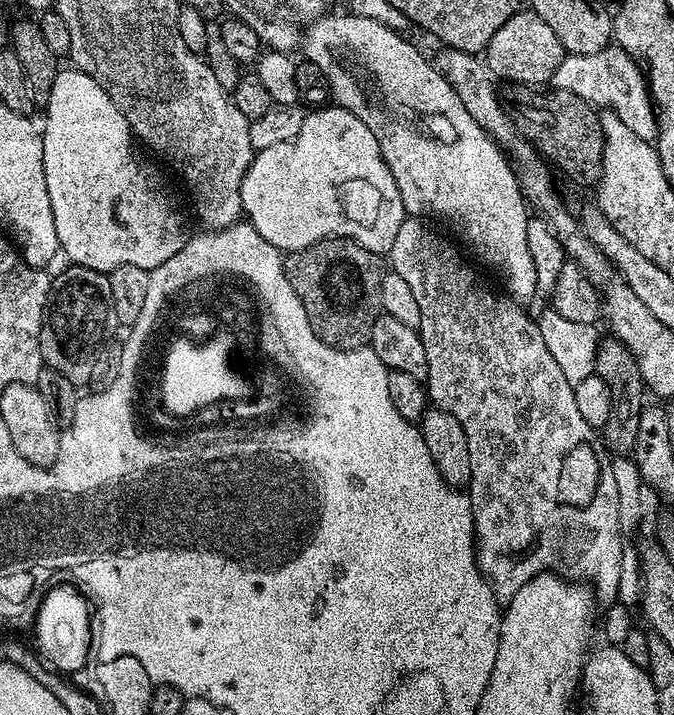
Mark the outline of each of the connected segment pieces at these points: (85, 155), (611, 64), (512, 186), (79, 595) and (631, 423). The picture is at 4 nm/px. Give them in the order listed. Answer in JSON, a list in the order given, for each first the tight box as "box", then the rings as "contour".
[{"box":[42,70,186,274],"contour":[[[60,70],[46,97],[46,104],[48,117],[42,123],[44,173],[63,255],[68,255],[72,264],[105,274],[118,266],[142,266],[151,270],[174,258],[186,243],[180,212],[172,205],[159,174],[146,161],[140,160],[132,127],[126,122],[122,110],[114,106],[114,98],[110,98],[110,94],[106,94],[90,74]]]},{"box":[560,46,656,141],"contour":[[[609,46],[598,54],[568,54],[560,64],[560,72],[569,72],[576,79],[570,84],[571,91],[578,93],[588,104],[615,112],[616,117],[626,122],[638,138],[655,141],[656,113],[648,94],[646,72],[629,52],[624,52],[619,46]]]},{"box":[302,14,537,302],"contour":[[[325,14],[309,24],[302,44],[303,55],[326,74],[330,82],[332,100],[339,107],[350,110],[374,134],[382,150],[382,158],[394,174],[398,194],[402,198],[405,213],[412,218],[437,216],[445,220],[466,243],[472,244],[472,252],[484,264],[500,271],[507,295],[513,301],[525,302],[537,295],[536,271],[529,247],[526,246],[526,226],[530,208],[520,190],[517,169],[508,165],[501,145],[470,118],[466,106],[454,94],[454,86],[446,82],[439,68],[427,60],[397,29],[386,26],[374,18],[347,14]]]},{"box":[34,582,92,674],"contour":[[[62,582],[45,593],[39,610],[34,615],[36,621],[36,645],[39,655],[55,670],[64,674],[83,668],[92,650],[92,610],[82,592],[75,585]]]},{"box":[594,339,646,454],"contour":[[[601,339],[596,350],[596,364],[594,375],[602,378],[606,386],[610,386],[610,418],[604,423],[602,439],[612,454],[628,454],[640,440],[639,430],[642,427],[642,413],[645,411],[646,385],[642,374],[638,370],[638,362],[634,354],[618,339]]]}]

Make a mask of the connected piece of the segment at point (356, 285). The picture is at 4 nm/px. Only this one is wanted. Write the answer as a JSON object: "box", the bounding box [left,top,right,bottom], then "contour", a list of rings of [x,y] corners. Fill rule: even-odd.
{"box":[283,238,386,348],"contour":[[[333,238],[319,240],[309,248],[297,252],[289,252],[283,257],[285,276],[290,286],[294,286],[294,294],[306,306],[306,314],[314,334],[331,348],[363,348],[369,343],[372,327],[376,321],[380,307],[380,283],[386,271],[380,265],[381,257],[377,253],[358,246],[352,240]]]}

